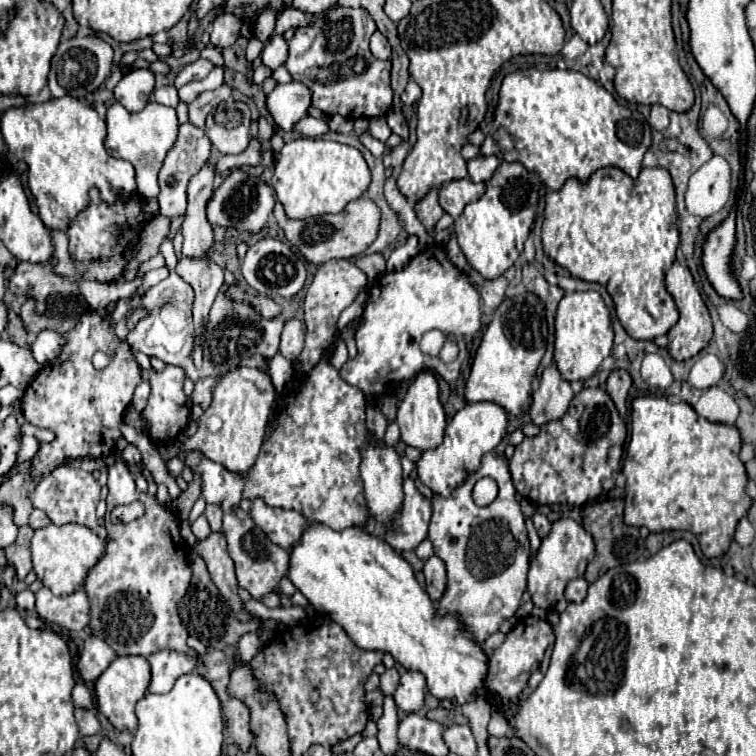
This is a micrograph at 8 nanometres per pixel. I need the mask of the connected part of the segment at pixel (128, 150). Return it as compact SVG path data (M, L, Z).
M109 101L105 105L107 105L107 137L105 137L107 153L111 157L127 159L135 167L137 191L143 197L157 197L160 192L157 175L161 169L161 163L163 163L167 151L173 147L173 141L177 139L179 123L177 123L175 109L155 103L155 101L149 101L137 113L129 113L117 101Z

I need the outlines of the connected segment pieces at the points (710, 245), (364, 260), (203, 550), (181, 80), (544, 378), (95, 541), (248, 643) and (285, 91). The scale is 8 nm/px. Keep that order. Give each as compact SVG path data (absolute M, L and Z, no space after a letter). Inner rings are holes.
M731 209L727 219L723 219L717 227L713 227L707 233L701 255L701 263L709 283L721 297L727 299L741 297L741 289L729 269L733 247L735 247L735 211Z
M381 253L357 257L355 265L369 277L369 281L375 281L375 279L379 279L379 277L385 275L385 259L383 259Z
M213 533L205 541L199 541L195 545L195 551L201 553L201 557L205 559L213 583L217 585L219 593L229 601L229 605L235 611L237 619L239 621L257 621L257 617L253 617L245 609L243 601L237 597L237 579L235 579L233 559L227 553L225 537L221 533Z
M199 59L187 67L183 67L175 79L175 87L177 90L181 89L185 83L189 81L201 81L207 77L207 73L213 69L213 65L207 61L207 59Z
M555 365L547 367L541 373L539 389L533 393L533 405L531 405L531 423L541 427L549 421L561 419L573 399L571 385L561 379Z
M49 523L43 529L37 529L31 539L31 557L33 557L33 571L49 587L55 595L67 597L77 591L87 573L97 565L97 561L105 553L105 541L99 539L91 529L83 525L53 525Z
M251 631L251 633L245 633L239 641L239 653L241 653L241 659L243 661L251 661L253 655L257 653L257 649L261 649L261 639L259 639L259 631Z
M289 81L285 85L277 83L265 99L265 109L271 113L275 123L285 131L291 131L293 125L307 115L309 105L311 91L299 81Z

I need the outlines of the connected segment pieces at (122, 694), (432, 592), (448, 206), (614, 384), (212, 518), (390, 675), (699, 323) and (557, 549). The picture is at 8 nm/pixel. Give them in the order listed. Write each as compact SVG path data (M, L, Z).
M141 655L117 657L95 681L95 699L97 699L99 713L103 713L117 731L133 733L137 729L135 703L145 695L149 681L151 681L151 671L149 671L149 663L145 657Z
M429 557L423 567L425 575L425 589L431 597L431 601L439 601L441 593L445 593L445 563L439 557Z
M457 179L457 181L445 183L439 189L439 193L441 193L439 201L441 201L441 207L445 209L445 213L449 213L451 217L459 217L467 203L477 201L477 197L481 197L481 193L485 193L485 183Z
M615 369L611 371L609 379L607 379L607 393L611 395L619 415L625 419L627 417L627 395L629 395L629 387L631 387L631 377L625 369Z
M207 505L205 509L205 517L211 525L213 531L221 531L221 519L223 519L223 509L219 505Z
M393 667L393 669L387 669L383 675L381 675L381 693L383 695L393 695L395 693L395 689L397 689L397 685L399 685L399 673L397 673L397 669Z
M677 261L673 263L673 267L667 271L667 277L665 277L665 289L671 293L677 309L679 309L679 321L667 333L667 337L669 337L667 351L669 351L671 359L687 361L709 345L709 341L713 337L713 323L711 323L709 311L701 299L701 293L697 291L695 281L693 281L693 277L685 265L681 265Z
M573 519L555 521L549 537L545 537L541 541L535 561L529 567L529 593L531 593L533 603L545 611L549 607L553 607L559 599L563 599L563 591L565 591L567 583L575 577L581 577L585 573L587 563L593 557L595 557L593 539L581 525L577 525Z

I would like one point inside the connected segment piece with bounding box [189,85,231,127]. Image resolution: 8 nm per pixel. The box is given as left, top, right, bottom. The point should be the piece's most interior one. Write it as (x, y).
(206, 102)

